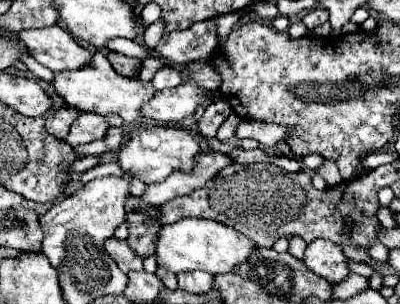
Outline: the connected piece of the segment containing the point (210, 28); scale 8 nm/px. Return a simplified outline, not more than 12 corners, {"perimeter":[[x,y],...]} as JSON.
{"perimeter":[[216,19],[164,35],[154,55],[174,63],[208,59]]}

